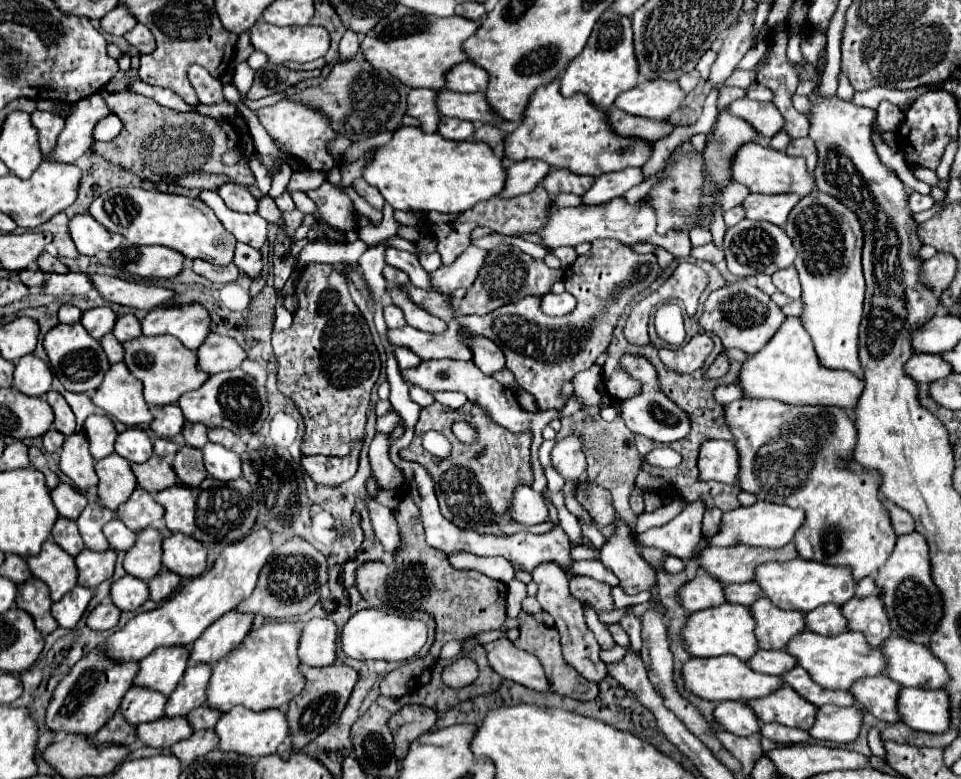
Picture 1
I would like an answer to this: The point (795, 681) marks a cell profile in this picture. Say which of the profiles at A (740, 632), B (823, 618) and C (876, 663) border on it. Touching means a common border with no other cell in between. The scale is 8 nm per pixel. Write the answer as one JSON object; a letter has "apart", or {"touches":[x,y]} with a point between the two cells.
{"A":"apart","B":"apart","C":{"touches":[817,682]}}

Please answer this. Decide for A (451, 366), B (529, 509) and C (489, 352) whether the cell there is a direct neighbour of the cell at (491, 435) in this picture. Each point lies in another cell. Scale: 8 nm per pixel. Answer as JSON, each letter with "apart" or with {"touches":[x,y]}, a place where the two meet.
{"A":{"touches":[511,431]},"B":{"touches":[513,518]},"C":"apart"}

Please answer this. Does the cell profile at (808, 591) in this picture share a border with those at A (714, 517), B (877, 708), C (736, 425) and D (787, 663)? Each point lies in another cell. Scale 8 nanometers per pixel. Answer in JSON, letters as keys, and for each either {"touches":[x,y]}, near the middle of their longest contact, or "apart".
{"A":"apart","B":"apart","C":{"touches":[830,564]},"D":"apart"}

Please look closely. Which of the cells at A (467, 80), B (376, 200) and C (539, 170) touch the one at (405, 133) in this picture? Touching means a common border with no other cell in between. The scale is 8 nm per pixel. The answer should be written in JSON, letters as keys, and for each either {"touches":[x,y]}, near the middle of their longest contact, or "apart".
{"A":"apart","B":{"touches":[375,187]},"C":{"touches":[504,183]}}

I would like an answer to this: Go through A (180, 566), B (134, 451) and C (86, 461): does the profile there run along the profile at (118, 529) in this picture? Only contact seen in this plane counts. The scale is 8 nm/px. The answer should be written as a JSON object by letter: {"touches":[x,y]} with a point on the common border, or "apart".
{"A":"apart","B":"apart","C":"apart"}

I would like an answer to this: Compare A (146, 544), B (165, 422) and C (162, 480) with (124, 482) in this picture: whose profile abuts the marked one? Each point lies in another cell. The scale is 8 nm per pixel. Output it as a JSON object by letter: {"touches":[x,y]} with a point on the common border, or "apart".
{"A":"apart","B":"apart","C":{"touches":[133,474]}}

